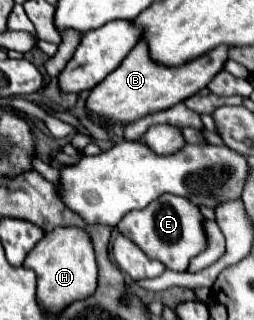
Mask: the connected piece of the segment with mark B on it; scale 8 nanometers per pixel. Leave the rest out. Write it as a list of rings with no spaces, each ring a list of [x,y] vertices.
[[[139,41],[123,59],[123,63],[91,89],[85,109],[89,115],[97,113],[107,127],[113,127],[117,123],[135,123],[149,113],[169,109],[209,85],[209,81],[223,69],[223,63],[227,61],[227,49],[229,47],[221,45],[221,49],[213,49],[197,61],[189,61],[189,65],[181,65],[177,69],[161,69],[161,65],[153,65],[153,61],[145,57],[145,45]]]

